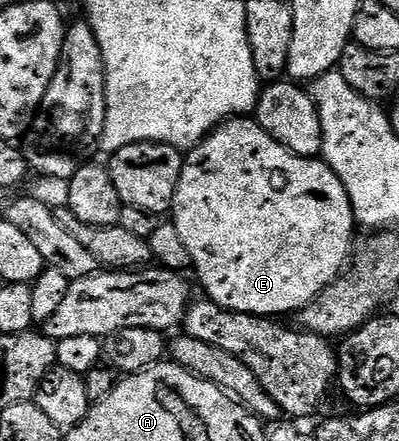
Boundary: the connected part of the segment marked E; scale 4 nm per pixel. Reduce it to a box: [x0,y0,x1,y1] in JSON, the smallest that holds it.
[172,116,356,316]

